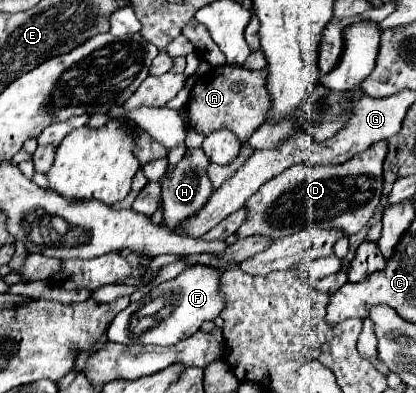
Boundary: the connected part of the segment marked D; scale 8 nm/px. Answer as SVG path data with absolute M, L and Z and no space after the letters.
M385 140L369 146L357 158L349 158L341 166L309 166L295 164L285 172L273 176L247 200L247 220L237 230L239 238L263 234L269 238L289 236L307 226L341 228L347 236L363 230L381 202L383 190L383 162L389 144Z

